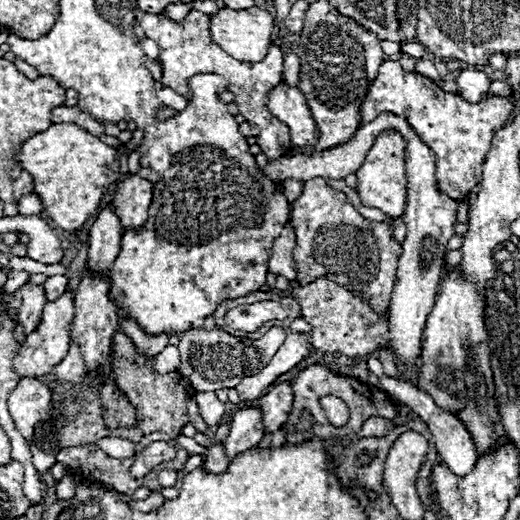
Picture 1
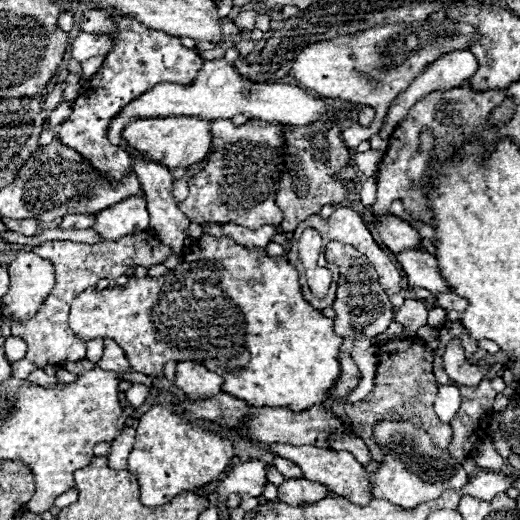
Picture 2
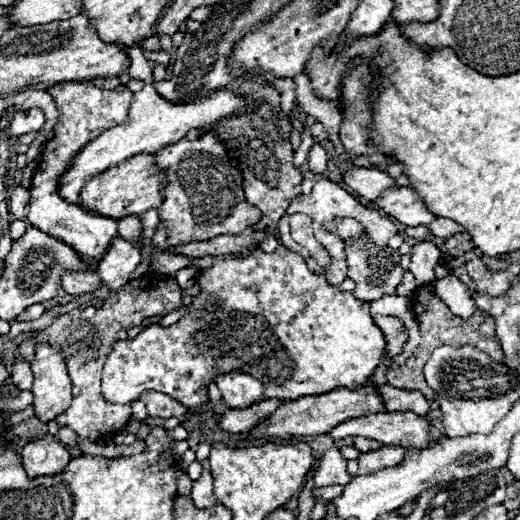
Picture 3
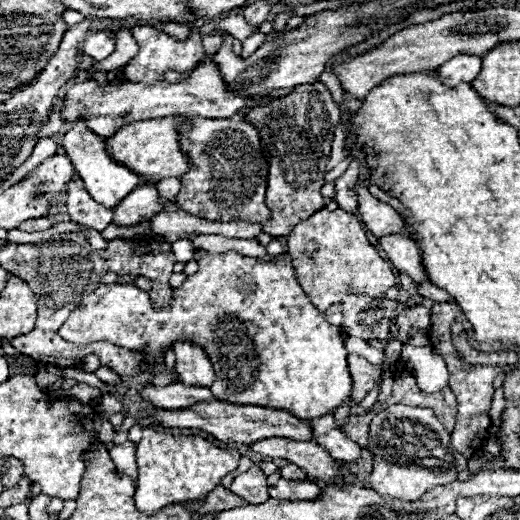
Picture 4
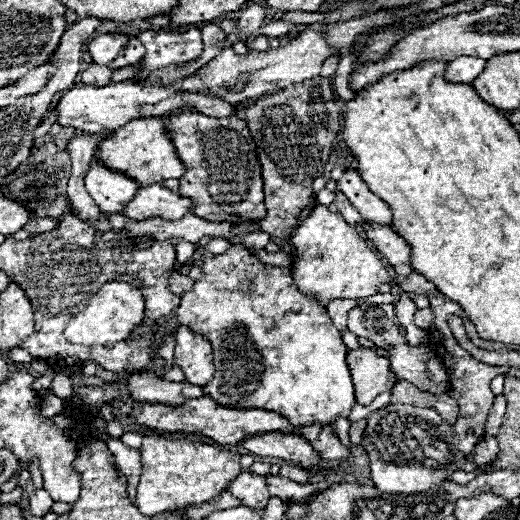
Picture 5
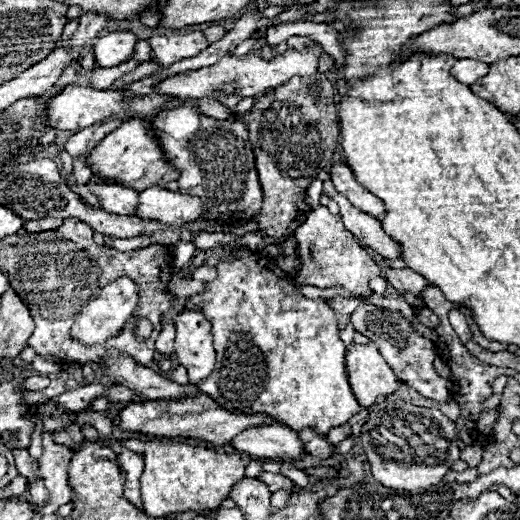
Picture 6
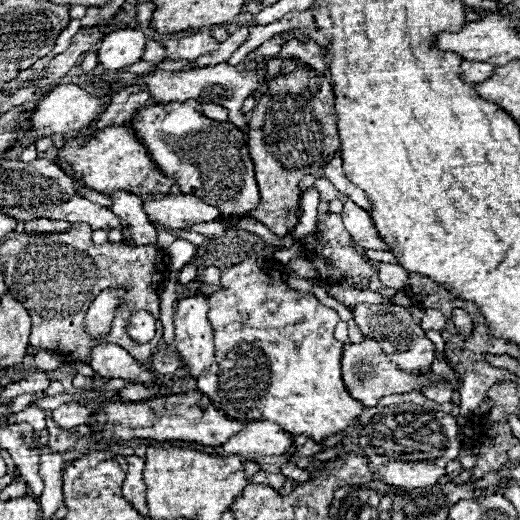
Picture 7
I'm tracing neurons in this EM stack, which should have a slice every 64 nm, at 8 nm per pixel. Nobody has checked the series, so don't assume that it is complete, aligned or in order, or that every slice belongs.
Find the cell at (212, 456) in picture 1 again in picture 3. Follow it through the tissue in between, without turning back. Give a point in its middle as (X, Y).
(444, 227)

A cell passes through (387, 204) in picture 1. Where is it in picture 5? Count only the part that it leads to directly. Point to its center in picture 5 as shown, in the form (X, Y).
(143, 150)

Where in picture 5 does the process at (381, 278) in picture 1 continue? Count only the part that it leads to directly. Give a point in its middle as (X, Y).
(223, 176)

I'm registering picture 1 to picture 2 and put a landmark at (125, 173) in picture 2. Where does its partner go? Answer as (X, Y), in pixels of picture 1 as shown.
(347, 125)

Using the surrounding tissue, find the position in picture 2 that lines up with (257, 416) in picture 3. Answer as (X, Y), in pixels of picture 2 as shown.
(200, 404)

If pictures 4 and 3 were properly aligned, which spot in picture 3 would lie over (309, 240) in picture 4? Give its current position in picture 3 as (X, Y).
(298, 223)

